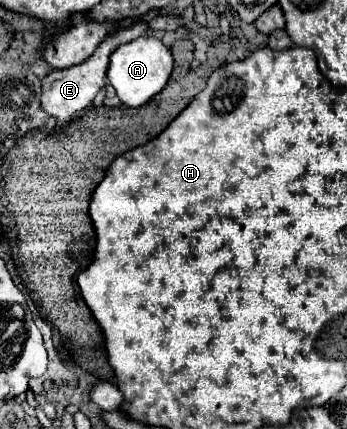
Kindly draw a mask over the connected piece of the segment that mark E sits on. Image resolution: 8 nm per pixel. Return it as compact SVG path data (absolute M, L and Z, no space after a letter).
M143 20L135 22L131 26L123 26L123 28L115 30L115 32L111 32L109 38L105 38L97 46L95 54L89 60L85 60L83 64L69 66L65 70L53 70L51 74L47 74L43 78L43 96L41 96L43 110L49 112L51 116L55 116L59 120L59 124L67 124L69 120L73 120L75 114L85 110L93 102L95 94L105 86L105 82L107 82L107 68L109 68L109 56L113 54L113 50L119 48L121 44L127 44L127 42L143 36L147 30L149 30L149 24L143 22Z

